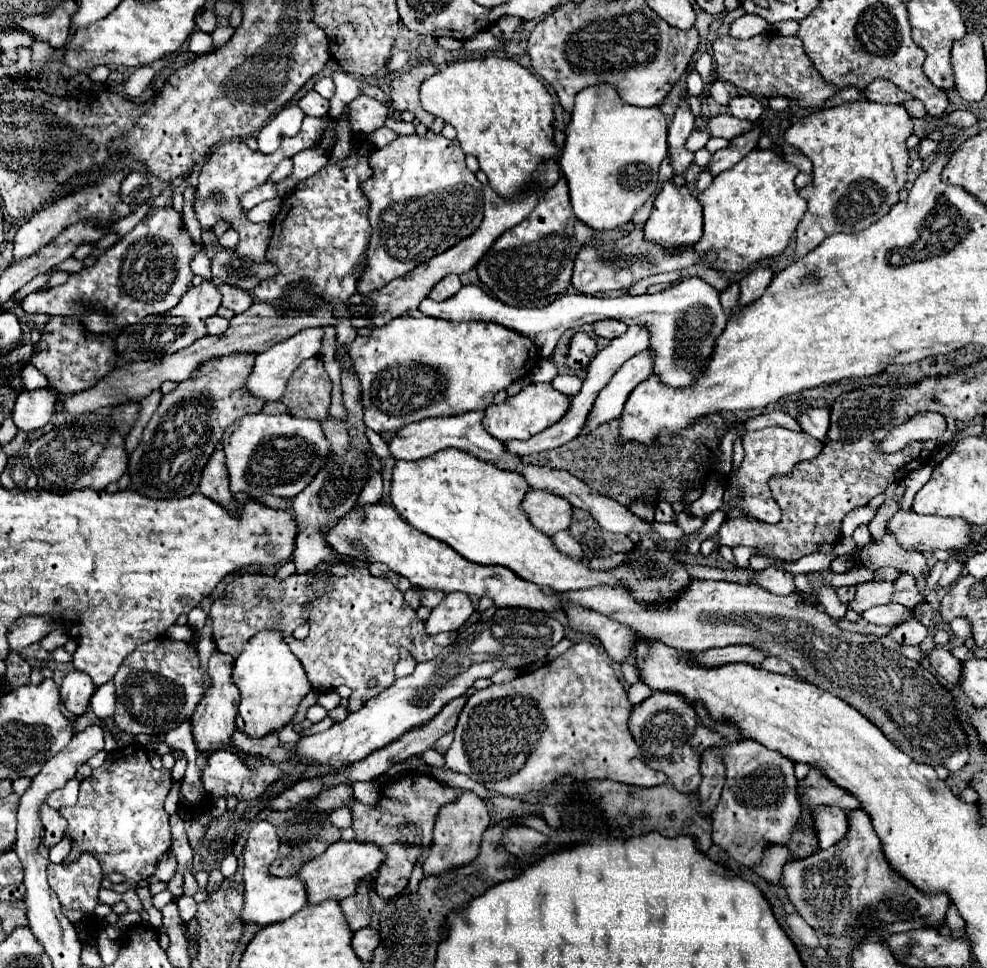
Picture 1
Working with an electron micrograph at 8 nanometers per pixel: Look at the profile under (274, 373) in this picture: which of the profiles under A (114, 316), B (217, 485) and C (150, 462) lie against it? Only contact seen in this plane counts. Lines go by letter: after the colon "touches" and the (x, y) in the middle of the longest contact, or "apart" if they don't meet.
A: apart
B: apart
C: touches (245, 382)

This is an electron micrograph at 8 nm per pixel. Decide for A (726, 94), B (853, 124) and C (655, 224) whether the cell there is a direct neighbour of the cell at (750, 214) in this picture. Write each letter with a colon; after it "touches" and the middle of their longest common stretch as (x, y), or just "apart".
A: apart
B: touches (805, 210)
C: touches (702, 218)

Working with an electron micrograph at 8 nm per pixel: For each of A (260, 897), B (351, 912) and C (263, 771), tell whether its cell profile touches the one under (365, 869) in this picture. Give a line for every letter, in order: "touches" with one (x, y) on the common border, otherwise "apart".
A: touches (303, 887)
B: touches (352, 893)
C: apart

